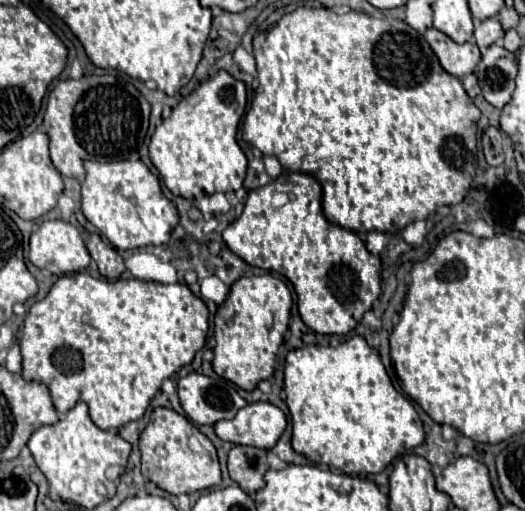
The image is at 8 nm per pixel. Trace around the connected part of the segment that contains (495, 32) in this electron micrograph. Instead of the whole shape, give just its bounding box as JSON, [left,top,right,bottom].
[475,18,505,48]

